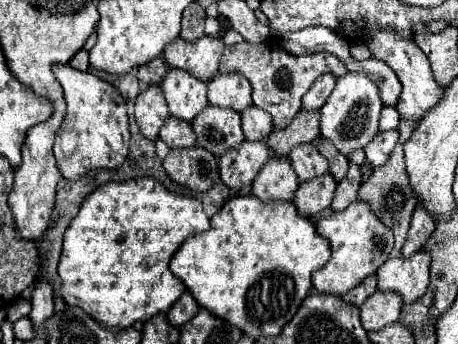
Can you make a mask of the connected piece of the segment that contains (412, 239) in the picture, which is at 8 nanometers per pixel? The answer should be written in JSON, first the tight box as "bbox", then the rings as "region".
{"bbox":[400,206,436,258],"region":[[[420,206],[416,208],[416,212],[412,216],[410,230],[408,230],[408,236],[406,236],[406,242],[400,250],[400,258],[422,250],[422,246],[428,242],[428,238],[432,236],[432,232],[436,228],[436,222],[432,222],[432,220],[434,218],[424,208],[420,208]]]}

